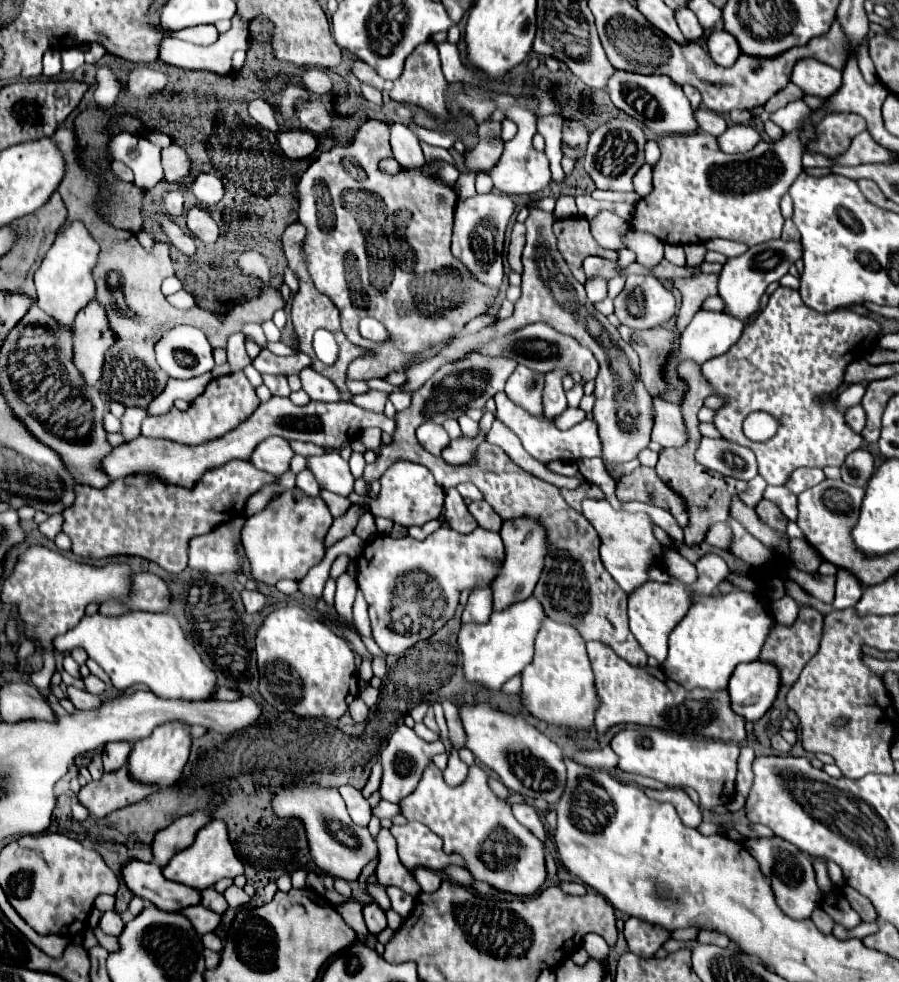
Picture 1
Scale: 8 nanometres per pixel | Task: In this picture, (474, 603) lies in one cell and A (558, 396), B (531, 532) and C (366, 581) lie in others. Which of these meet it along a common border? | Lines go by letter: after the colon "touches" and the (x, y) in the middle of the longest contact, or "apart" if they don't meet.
A: apart
B: touches (492, 596)
C: touches (482, 585)

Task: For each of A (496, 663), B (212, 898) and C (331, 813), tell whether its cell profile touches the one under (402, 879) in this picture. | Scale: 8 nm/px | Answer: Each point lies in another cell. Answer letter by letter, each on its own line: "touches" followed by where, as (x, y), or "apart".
A: apart
B: apart
C: touches (377, 847)

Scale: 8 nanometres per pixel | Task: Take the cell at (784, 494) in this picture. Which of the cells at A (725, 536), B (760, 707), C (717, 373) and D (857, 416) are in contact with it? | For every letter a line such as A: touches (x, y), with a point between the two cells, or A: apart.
A: apart
B: apart
C: touches (776, 485)
D: apart

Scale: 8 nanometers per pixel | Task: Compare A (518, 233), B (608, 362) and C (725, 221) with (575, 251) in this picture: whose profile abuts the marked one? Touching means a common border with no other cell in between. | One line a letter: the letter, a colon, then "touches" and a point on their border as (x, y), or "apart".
A: apart
B: touches (562, 256)
C: touches (597, 241)

